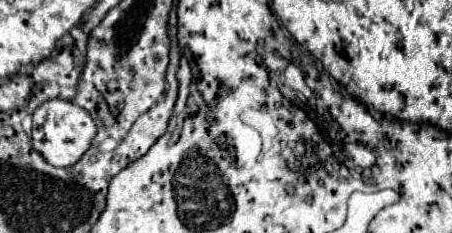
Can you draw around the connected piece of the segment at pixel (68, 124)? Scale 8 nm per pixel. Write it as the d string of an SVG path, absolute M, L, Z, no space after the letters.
M51 99L51 101L45 101L41 107L37 107L37 111L33 113L33 135L31 135L33 147L53 167L69 167L77 163L81 155L91 147L95 133L97 133L97 127L91 115L71 101Z

